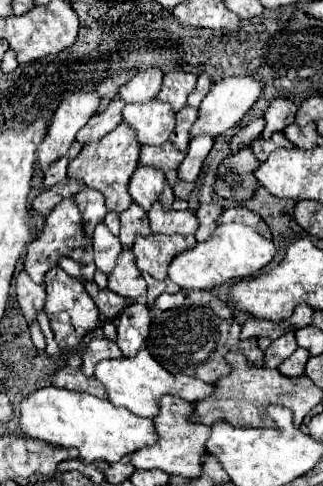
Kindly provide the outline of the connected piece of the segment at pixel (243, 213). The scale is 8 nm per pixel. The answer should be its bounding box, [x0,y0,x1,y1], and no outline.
[219,207,271,239]

